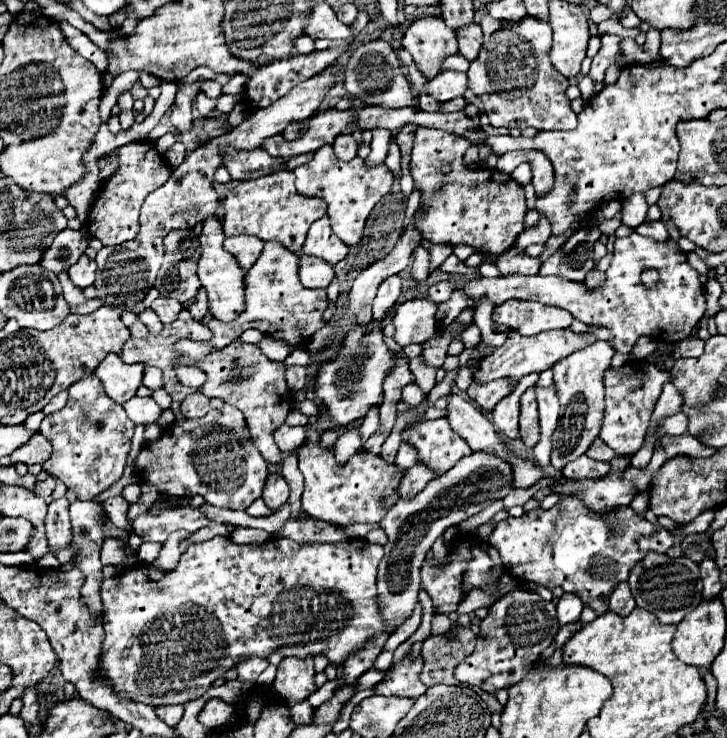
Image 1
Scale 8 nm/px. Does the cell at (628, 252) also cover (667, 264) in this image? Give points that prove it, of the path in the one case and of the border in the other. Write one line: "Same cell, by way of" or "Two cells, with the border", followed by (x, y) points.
Same cell, by way of (655, 258)

